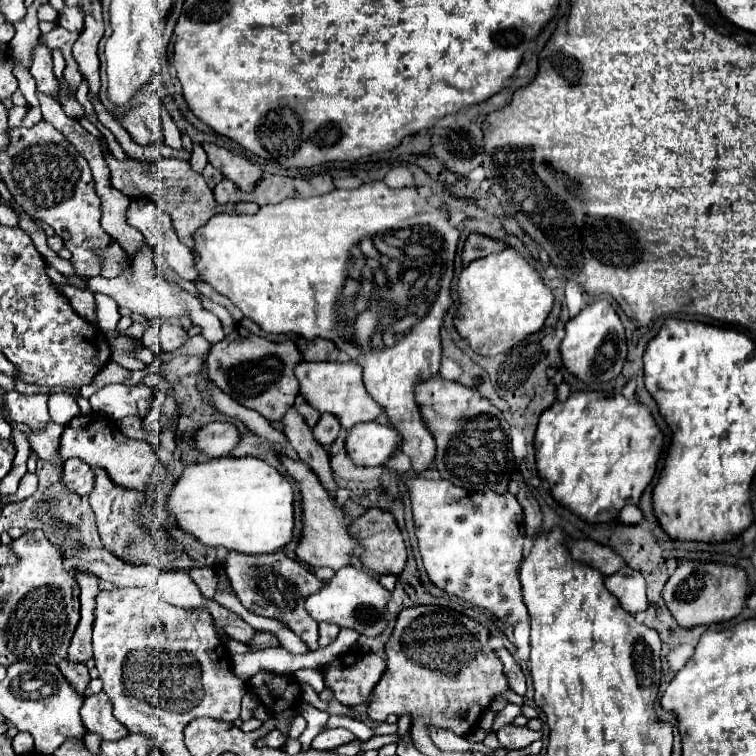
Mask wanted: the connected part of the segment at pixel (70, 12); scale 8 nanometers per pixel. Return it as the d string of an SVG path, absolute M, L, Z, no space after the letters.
M68 7L68 9L62 9L56 23L68 31L74 31L74 33L80 33L80 25L82 25L82 19L78 15L80 11L76 11L76 7Z

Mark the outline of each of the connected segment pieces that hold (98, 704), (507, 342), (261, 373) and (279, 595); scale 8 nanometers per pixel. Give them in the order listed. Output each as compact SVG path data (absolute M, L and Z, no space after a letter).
M102 691L84 699L80 717L88 731L98 733L106 741L118 741L128 735L128 729L112 715L112 703Z
M504 249L472 261L458 277L458 311L454 327L478 355L498 355L536 333L552 309L552 291L514 251Z
M236 327L230 335L212 345L206 357L206 377L240 405L258 411L268 421L280 421L298 395L294 367L300 361L302 357L294 341L272 343L244 327Z
M228 553L224 571L232 581L232 587L240 599L240 603L262 617L282 619L288 627L310 647L318 649L318 623L304 611L304 599L308 593L320 589L324 581L308 573L300 563L286 557L284 553L270 553L270 555L242 555L242 553Z

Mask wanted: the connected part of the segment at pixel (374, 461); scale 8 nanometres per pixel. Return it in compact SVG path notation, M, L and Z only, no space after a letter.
M374 421L360 423L348 429L344 447L354 463L378 467L400 449L400 435L390 425L378 425Z

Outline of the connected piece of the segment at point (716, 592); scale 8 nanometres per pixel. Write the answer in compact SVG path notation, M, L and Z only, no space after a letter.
M682 561L674 575L662 589L662 599L676 619L676 623L684 629L692 629L698 625L724 623L734 619L748 597L746 573L738 567L718 565L718 563L700 563L700 561Z

